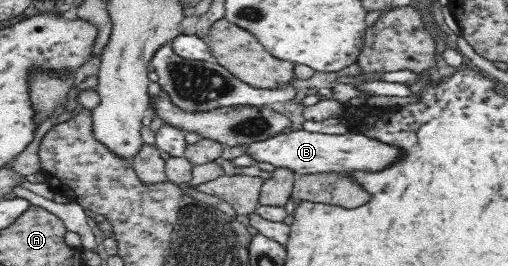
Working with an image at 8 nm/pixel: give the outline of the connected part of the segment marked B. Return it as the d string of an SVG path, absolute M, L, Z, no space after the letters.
M305 129L280 133L262 142L251 142L248 145L248 155L256 164L266 162L275 168L287 168L300 176L318 173L350 173L355 170L384 170L390 162L398 160L400 150L388 144L376 142L373 138L364 136L361 132L346 134L323 134L308 132Z

